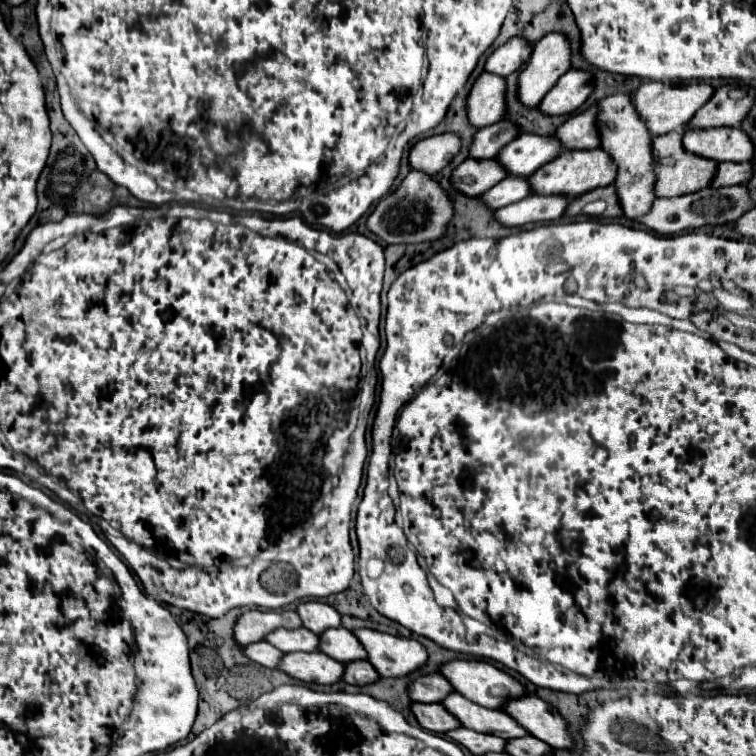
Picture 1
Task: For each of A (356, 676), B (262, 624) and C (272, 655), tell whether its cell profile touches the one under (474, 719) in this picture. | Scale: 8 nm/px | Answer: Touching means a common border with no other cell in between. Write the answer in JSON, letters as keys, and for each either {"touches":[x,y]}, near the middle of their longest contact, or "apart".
{"A":"apart","B":"apart","C":"apart"}

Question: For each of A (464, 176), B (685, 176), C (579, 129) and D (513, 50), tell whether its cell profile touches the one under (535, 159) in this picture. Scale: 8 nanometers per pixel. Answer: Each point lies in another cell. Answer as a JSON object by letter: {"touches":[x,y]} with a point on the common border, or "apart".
{"A":{"touches":[501,166]},"B":"apart","C":{"touches":[557,141]},"D":"apart"}

